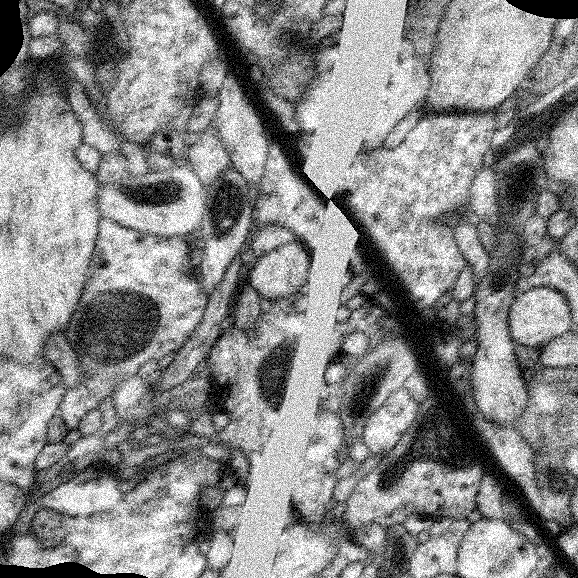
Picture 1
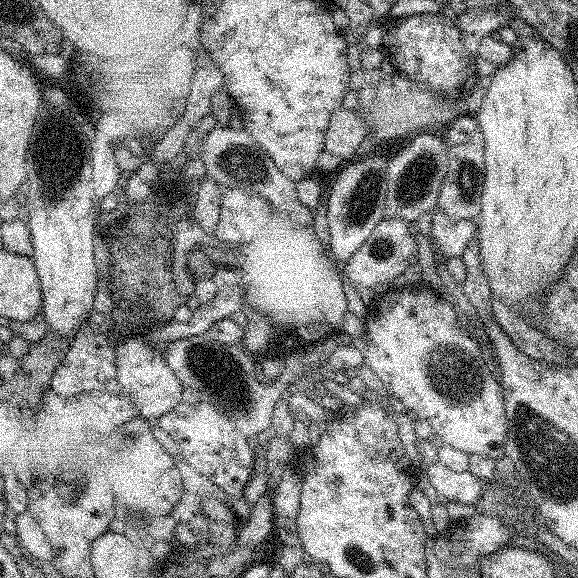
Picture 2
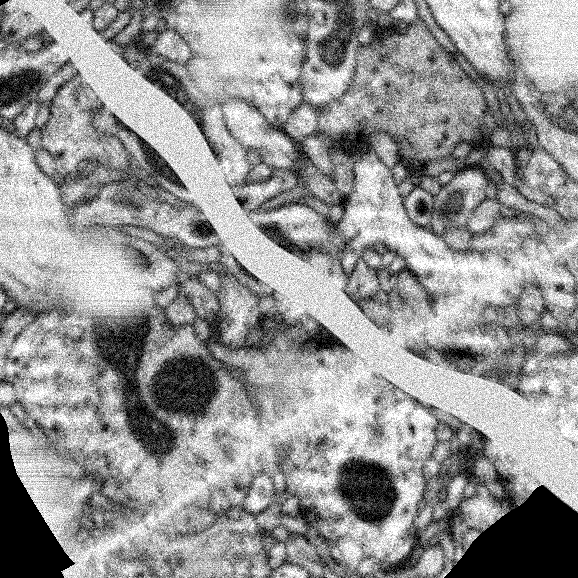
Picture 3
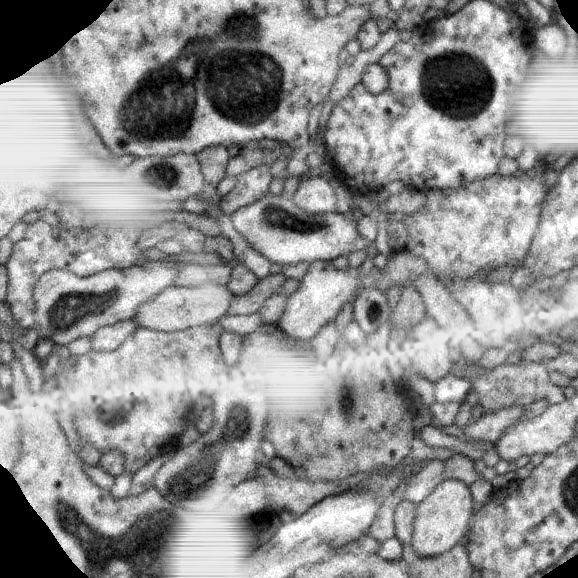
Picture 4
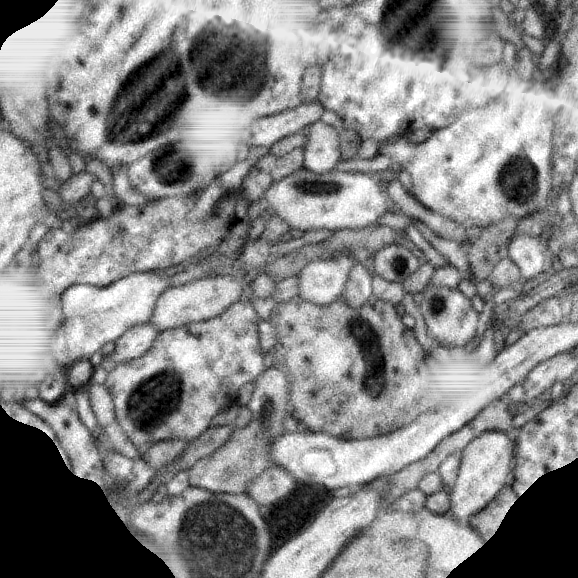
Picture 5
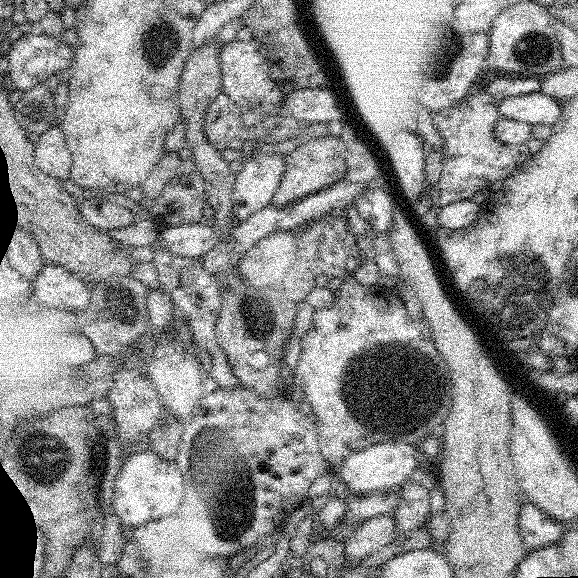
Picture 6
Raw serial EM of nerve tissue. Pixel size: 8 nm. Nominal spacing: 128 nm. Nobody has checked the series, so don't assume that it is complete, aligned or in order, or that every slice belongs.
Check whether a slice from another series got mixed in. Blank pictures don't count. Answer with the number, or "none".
6

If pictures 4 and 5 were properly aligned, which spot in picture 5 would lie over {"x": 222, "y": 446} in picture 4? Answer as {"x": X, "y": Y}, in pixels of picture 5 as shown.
{"x": 260, "y": 430}

